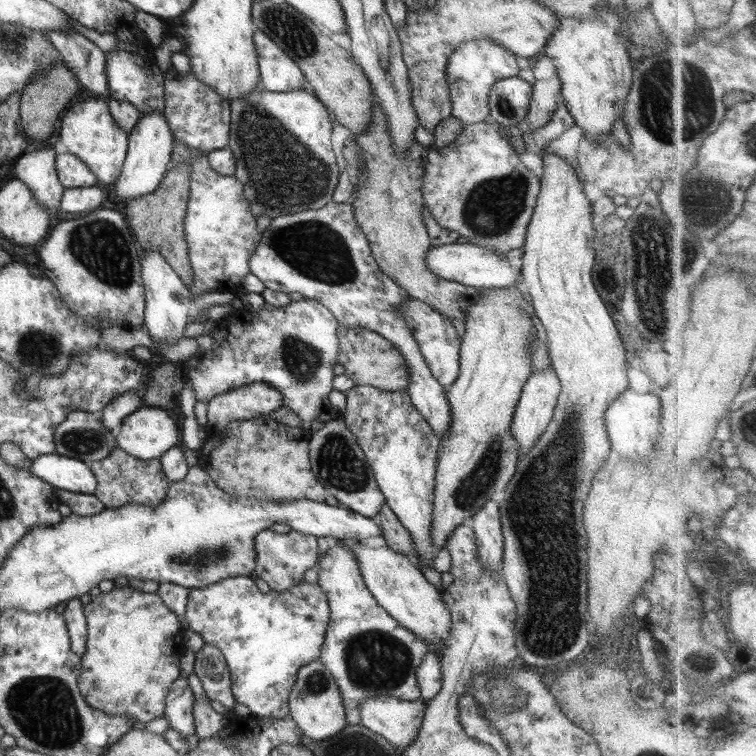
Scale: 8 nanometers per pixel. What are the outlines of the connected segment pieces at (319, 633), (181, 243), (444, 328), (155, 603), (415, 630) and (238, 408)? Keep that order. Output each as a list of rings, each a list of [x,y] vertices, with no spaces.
[[[238,575],[204,589],[190,589],[184,617],[188,631],[199,634],[205,644],[214,645],[222,651],[232,680],[231,692],[238,703],[248,706],[252,716],[257,715],[258,718],[286,718],[298,670],[320,658],[330,610],[325,593],[318,584],[302,580],[299,586],[290,588],[286,593],[270,590],[268,594],[262,594],[254,577]]]
[[[180,163],[168,169],[162,182],[154,192],[128,199],[124,206],[126,223],[130,227],[141,252],[156,249],[164,255],[166,262],[178,273],[184,285],[190,289],[192,266],[189,260],[188,246],[184,232],[184,222],[190,198],[190,163]]]
[[[410,298],[404,306],[400,304],[400,309],[402,309],[404,319],[408,321],[412,333],[414,333],[414,338],[418,342],[418,347],[420,347],[420,353],[426,360],[426,363],[428,363],[434,378],[447,388],[453,385],[459,375],[461,337],[452,325],[452,320],[438,312],[438,310],[434,310],[432,306],[428,306],[426,302],[414,298]]]
[[[129,585],[96,596],[84,606],[84,613],[87,619],[86,652],[80,664],[78,687],[86,703],[108,715],[128,715],[134,722],[147,723],[163,716],[170,686],[180,677],[180,657],[187,649],[178,614],[169,609],[158,594],[136,590]]]
[[[342,539],[354,551],[360,574],[367,590],[374,596],[387,614],[391,615],[404,629],[410,630],[418,638],[424,638],[428,644],[442,646],[450,637],[452,618],[450,609],[445,604],[443,591],[430,584],[423,576],[421,568],[414,565],[410,558],[404,557],[390,547],[370,548],[362,542]]]
[[[252,382],[208,401],[205,430],[220,433],[235,420],[252,420],[268,416],[282,406],[282,393],[264,382]]]

